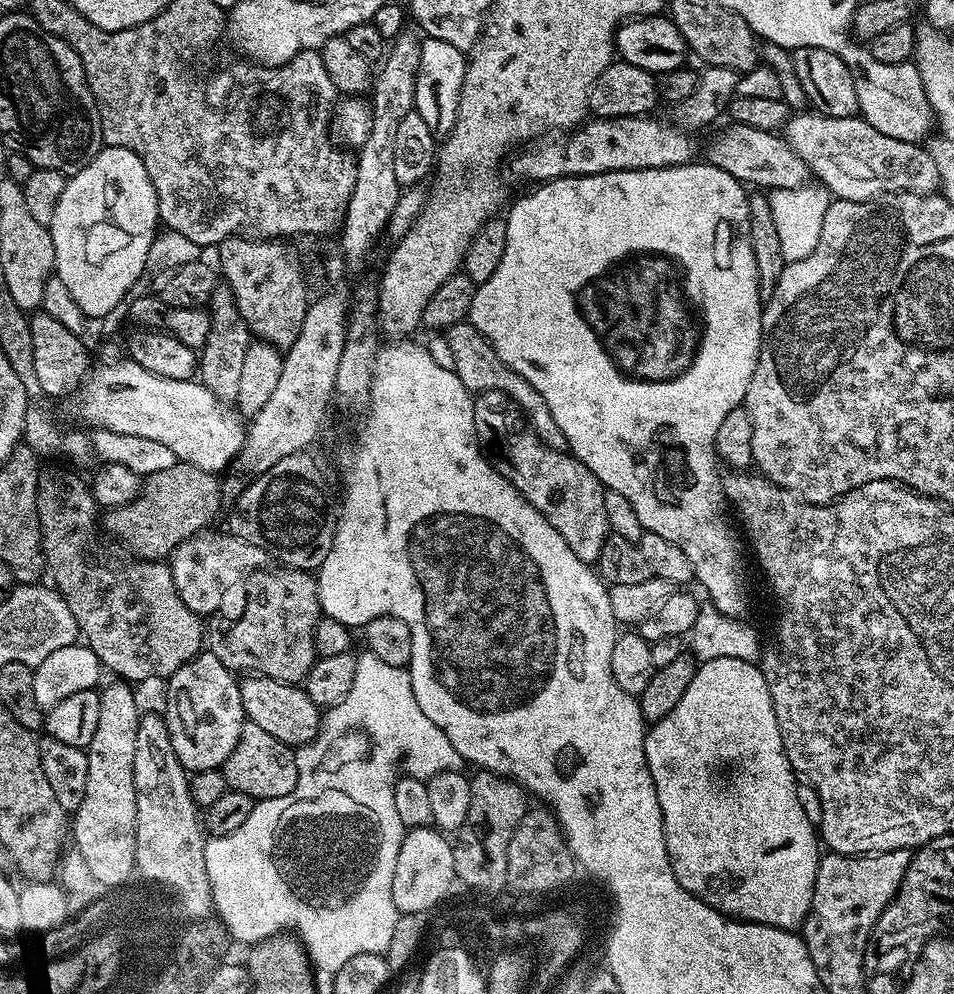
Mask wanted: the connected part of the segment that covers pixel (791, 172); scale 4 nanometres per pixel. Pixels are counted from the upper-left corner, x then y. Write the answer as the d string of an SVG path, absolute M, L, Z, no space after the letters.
M729 123L725 132L720 132L708 144L707 163L718 166L718 170L726 170L735 180L745 186L751 186L756 190L771 190L773 188L800 188L809 183L810 173L806 162L794 154L794 150L788 145L783 135L767 132L766 130L754 130L754 126L742 126Z

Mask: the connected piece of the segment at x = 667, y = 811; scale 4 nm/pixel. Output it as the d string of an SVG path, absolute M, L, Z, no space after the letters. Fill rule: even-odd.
M714 658L703 661L697 667L694 676L690 678L690 684L686 686L686 692L679 699L678 706L674 706L674 710L670 710L666 718L655 721L647 729L644 753L650 778L654 778L658 806L662 810L670 866L681 886L726 916L738 920L752 920L756 924L769 924L775 928L799 929L808 916L814 898L814 878L818 874L822 844L818 839L817 825L812 824L810 818L806 818L806 810L802 810L802 802L798 798L798 776L793 772L792 764L786 758L786 750L782 746L782 734L778 730L778 718L770 702L770 690L766 686L764 673L759 667L750 662L742 662L738 658Z

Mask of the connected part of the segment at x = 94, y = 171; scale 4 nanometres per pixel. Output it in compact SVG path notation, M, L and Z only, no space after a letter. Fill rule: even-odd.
M104 146L89 164L77 168L67 177L50 225L56 263L54 274L62 278L66 290L70 290L74 302L78 302L78 310L82 310L85 317L108 316L120 303L125 303L124 295L139 282L144 267L149 267L150 246L159 224L154 182L150 182L150 174L146 174L146 166L138 154L125 148Z

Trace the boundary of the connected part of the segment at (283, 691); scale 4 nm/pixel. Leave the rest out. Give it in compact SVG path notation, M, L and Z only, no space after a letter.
M248 674L240 680L240 693L247 723L262 726L262 730L274 734L278 742L299 746L309 744L318 734L322 709L310 699L303 687L287 684L269 676Z

